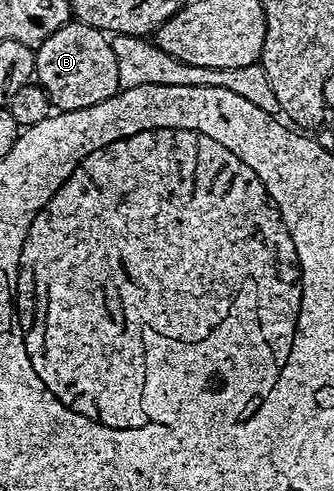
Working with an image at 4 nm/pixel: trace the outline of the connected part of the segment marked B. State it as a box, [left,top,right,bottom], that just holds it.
[31,18,115,109]

